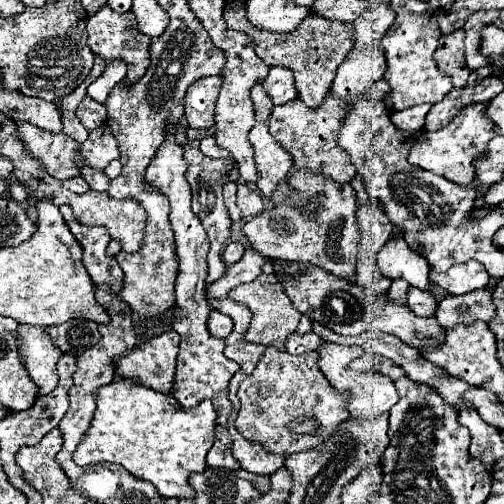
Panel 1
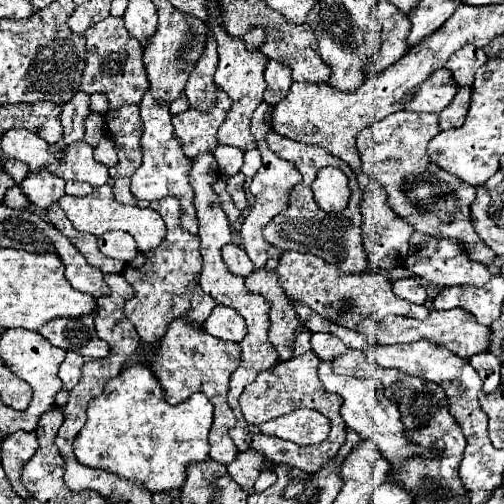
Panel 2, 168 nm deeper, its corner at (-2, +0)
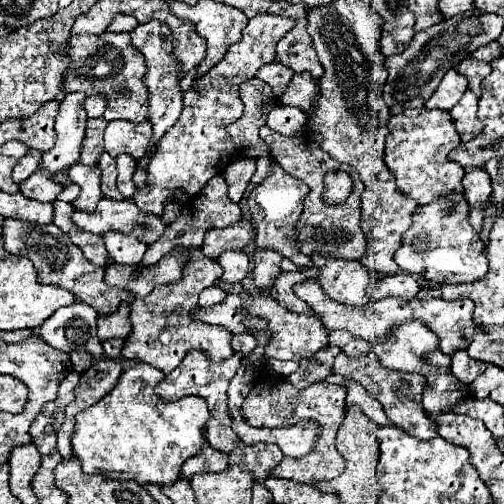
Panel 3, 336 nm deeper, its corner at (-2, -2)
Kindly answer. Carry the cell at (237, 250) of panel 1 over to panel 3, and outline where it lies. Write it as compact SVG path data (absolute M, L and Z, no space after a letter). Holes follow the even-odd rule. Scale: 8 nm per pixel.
M227 251L223 257L217 259L219 265L225 269L221 281L227 285L243 283L249 273L249 257L243 251Z

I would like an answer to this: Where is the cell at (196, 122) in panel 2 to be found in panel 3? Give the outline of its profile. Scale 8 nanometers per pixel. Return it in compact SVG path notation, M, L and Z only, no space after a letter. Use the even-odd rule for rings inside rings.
M261 13L251 17L243 29L241 41L229 47L225 59L217 63L207 75L197 77L191 89L183 93L183 111L179 121L159 139L157 151L145 167L147 187L137 189L133 195L133 201L141 213L161 217L165 203L179 203L177 193L193 197L211 177L223 173L223 169L231 163L231 155L235 151L225 127L243 115L239 85L241 81L251 79L259 67L275 61L275 45L293 27L295 19L281 15Z

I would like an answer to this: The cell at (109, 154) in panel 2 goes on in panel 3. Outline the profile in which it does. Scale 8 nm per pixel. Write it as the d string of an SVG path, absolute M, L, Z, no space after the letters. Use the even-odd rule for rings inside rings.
M103 153L101 159L99 159L99 169L101 169L101 191L105 197L111 197L111 199L125 199L117 185L115 185L115 179L117 179L117 167L115 167L115 159L109 155L109 153Z

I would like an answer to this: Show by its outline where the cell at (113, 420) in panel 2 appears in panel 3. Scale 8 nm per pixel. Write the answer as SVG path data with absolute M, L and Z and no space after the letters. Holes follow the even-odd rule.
M135 363L125 373L121 373L113 391L109 391L93 407L77 413L75 433L71 437L73 453L81 459L83 473L101 473L107 479L133 479L141 485L171 485L175 477L181 475L181 465L185 459L197 455L203 447L205 435L203 425L207 423L209 409L201 397L183 397L179 401L163 401L155 395L155 385L163 381L163 371L149 363Z

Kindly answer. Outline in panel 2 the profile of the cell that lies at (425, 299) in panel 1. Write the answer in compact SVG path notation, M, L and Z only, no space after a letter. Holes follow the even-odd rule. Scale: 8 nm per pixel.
M397 279L393 281L393 293L401 299L407 299L411 303L417 303L417 305L423 305L427 301L427 293L425 293L425 287L421 287L415 279Z

